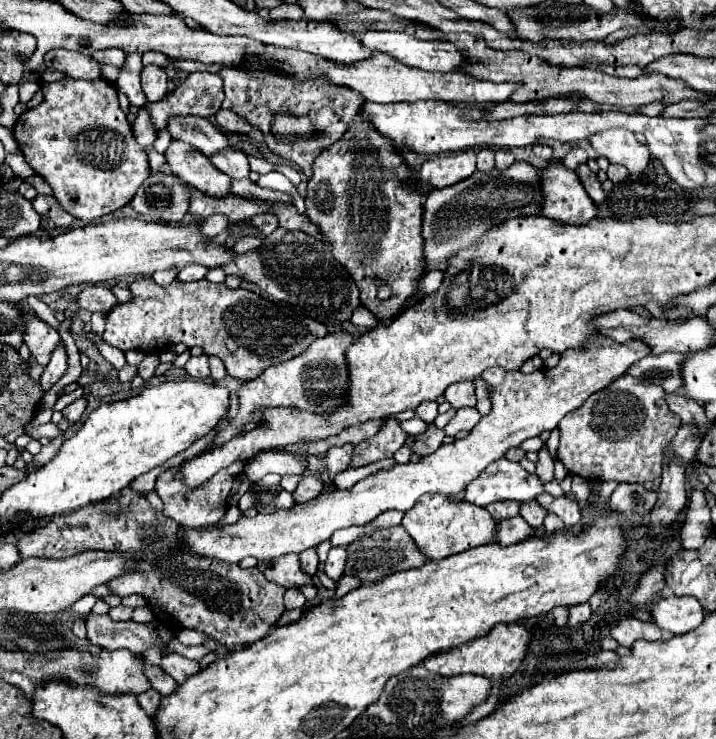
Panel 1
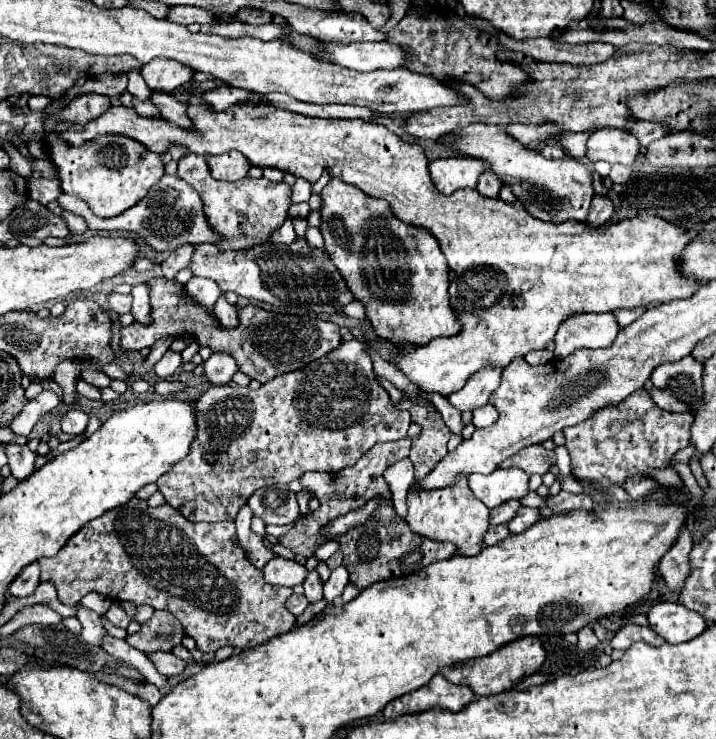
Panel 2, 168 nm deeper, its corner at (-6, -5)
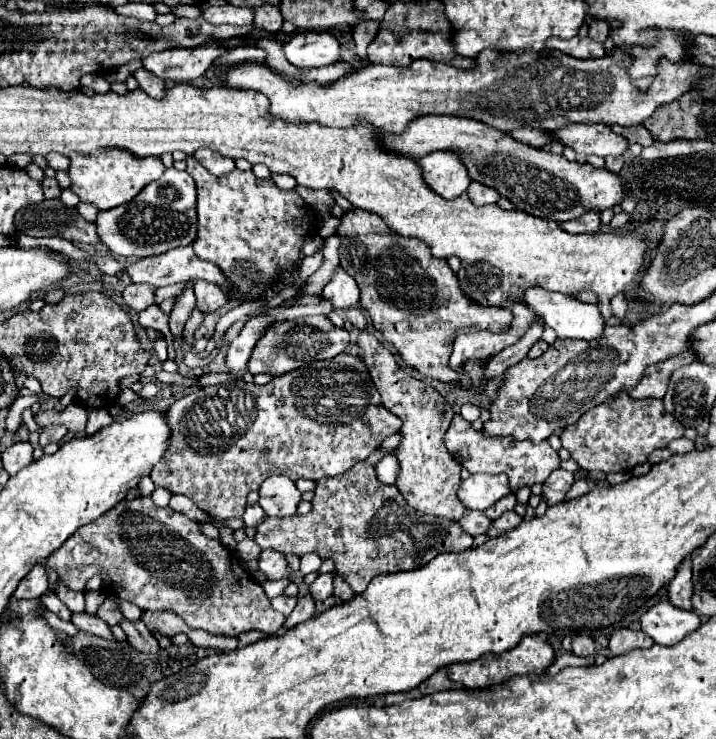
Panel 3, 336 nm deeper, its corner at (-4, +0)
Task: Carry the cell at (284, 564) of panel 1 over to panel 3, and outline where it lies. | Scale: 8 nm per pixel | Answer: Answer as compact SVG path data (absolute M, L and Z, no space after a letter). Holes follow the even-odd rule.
M263 550L259 556L259 570L267 576L267 580L279 580L289 576L289 564L283 554L275 550Z

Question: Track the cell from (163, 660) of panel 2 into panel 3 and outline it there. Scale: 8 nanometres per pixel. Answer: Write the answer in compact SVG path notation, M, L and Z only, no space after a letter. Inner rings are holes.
M121 620L119 624L125 634L127 634L127 642L137 650L137 652L147 652L147 654L157 654L161 648L157 644L157 638L147 632L145 624L141 620L137 622L131 622L131 620Z

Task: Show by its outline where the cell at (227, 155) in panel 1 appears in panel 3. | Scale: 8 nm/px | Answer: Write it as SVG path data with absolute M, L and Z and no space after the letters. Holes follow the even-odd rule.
M209 148L197 150L193 156L195 156L211 174L215 174L215 176L225 176L225 174L229 174L229 172L235 170L235 162L233 162L233 160L223 158L221 154L217 154L217 152L209 150Z

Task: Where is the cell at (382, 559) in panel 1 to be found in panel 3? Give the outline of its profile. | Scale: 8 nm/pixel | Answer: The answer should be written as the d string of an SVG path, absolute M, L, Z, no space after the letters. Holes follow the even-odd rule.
M381 446L379 450L373 450L373 454L353 466L353 470L347 470L345 474L339 474L337 478L321 478L315 482L315 498L313 498L313 508L309 514L299 516L295 514L293 518L265 518L257 526L257 544L261 548L271 548L283 554L309 554L315 552L321 558L333 558L335 560L335 570L343 580L355 590L355 594L361 594L369 580L377 574L389 574L389 572L401 572L401 570L415 570L425 566L433 556L441 552L463 552L473 546L473 538L463 532L463 528L455 522L447 522L445 518L437 516L427 516L421 514L413 508L407 506L403 496L399 494L397 486L387 486L377 480L375 476L375 464L387 456Z

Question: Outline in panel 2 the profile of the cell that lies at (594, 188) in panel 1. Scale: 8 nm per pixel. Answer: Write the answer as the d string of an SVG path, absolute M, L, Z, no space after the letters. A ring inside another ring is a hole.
M595 195L593 205L591 205L591 209L589 209L589 215L587 215L585 223L591 225L591 227L601 227L601 225L609 223L611 215L613 215L613 201L611 201L609 197L599 197L599 195Z

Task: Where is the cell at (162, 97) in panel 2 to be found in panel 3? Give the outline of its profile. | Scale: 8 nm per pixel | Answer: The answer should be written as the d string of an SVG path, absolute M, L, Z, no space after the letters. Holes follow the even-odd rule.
M139 68L133 76L137 78L137 82L139 82L141 90L143 90L143 92L147 92L151 98L157 98L157 100L165 98L165 90L167 90L165 80L157 78L155 74L149 74L145 68Z

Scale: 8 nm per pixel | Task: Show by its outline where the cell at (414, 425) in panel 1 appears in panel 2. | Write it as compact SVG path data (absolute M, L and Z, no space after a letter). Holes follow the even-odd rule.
M357 339L343 341L331 355L325 355L299 371L277 375L259 389L239 385L215 385L207 389L193 403L197 437L191 443L189 455L157 481L167 503L189 521L233 521L237 511L261 487L291 483L309 471L341 471L355 465L375 443L403 439L411 425L411 415L409 411L391 405L389 395L377 383L371 359L363 349L365 343L359 343Z

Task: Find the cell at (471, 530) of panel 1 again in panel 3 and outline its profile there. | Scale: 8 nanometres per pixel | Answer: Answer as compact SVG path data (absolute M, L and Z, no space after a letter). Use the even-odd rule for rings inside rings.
M359 338L357 344L361 348L359 358L369 368L371 380L381 394L383 406L403 420L403 440L397 448L401 472L395 486L411 508L447 518L451 522L459 522L459 518L467 510L457 498L457 486L461 484L461 464L457 464L457 460L449 454L449 450L445 450L443 444L443 436L455 414L453 408L431 384L417 380L409 372L405 372L397 364L395 356L377 338Z

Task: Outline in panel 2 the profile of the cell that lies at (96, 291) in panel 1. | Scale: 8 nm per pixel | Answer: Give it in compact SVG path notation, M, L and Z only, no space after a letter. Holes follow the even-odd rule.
M111 293L111 295L109 295L109 307L111 307L115 313L119 313L119 315L131 311L131 301L133 301L131 295L119 295L119 293Z

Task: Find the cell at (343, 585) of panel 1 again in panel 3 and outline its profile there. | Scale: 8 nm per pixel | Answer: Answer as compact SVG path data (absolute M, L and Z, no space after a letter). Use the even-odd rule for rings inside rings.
M335 576L335 598L341 602L347 602L353 598L353 590L349 588L349 584L345 584L345 580L341 576Z

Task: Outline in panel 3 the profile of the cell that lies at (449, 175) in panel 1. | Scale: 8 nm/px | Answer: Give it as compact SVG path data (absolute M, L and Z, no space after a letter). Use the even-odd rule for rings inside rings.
M449 152L429 154L419 160L419 166L423 168L423 178L429 188L443 198L461 196L471 182L465 166L461 166L461 160Z

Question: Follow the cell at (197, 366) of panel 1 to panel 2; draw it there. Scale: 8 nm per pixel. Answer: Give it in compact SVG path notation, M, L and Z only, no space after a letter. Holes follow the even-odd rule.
M213 353L205 361L205 375L213 385L225 385L231 381L231 377L239 371L233 355L229 353Z

